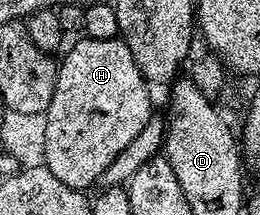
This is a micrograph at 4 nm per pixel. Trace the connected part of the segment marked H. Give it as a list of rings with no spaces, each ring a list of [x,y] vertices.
[[[82,36],[69,50],[64,50],[65,58],[60,58],[55,79],[55,95],[51,95],[49,110],[44,113],[45,142],[44,166],[72,189],[88,190],[88,185],[97,185],[103,171],[111,167],[111,159],[143,131],[144,125],[155,116],[153,101],[149,98],[150,82],[139,71],[127,43],[117,37],[111,39],[91,39]]]

